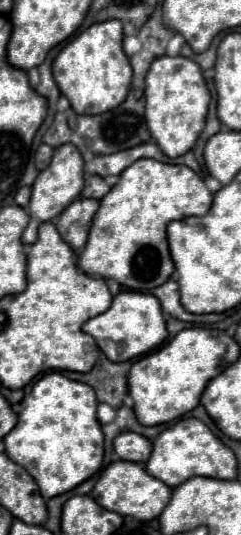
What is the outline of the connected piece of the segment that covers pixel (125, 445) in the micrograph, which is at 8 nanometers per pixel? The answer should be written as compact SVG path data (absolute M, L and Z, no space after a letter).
M133 431L119 433L113 441L113 447L121 459L135 461L135 463L145 463L151 453L151 441Z

